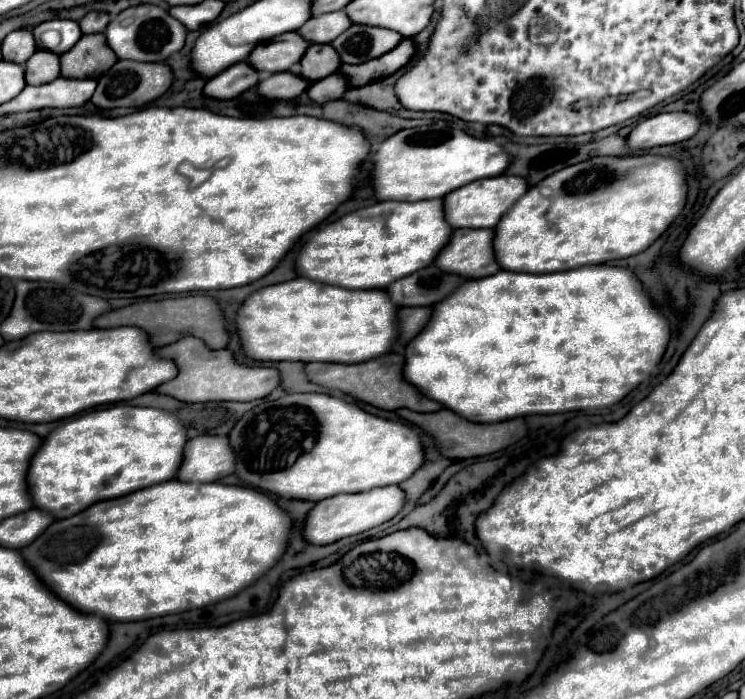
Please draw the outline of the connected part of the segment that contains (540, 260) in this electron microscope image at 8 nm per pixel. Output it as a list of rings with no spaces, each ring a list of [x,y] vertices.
[[[594,157],[530,187],[494,227],[496,261],[508,271],[548,273],[606,263],[650,247],[686,203],[686,171],[672,157]]]

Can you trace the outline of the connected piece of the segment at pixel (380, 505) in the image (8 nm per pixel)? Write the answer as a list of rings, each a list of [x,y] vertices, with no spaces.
[[[388,485],[364,493],[354,495],[334,495],[330,499],[318,501],[312,511],[306,515],[302,525],[302,537],[312,545],[328,545],[342,537],[362,533],[366,529],[372,529],[388,519],[392,519],[404,505],[404,491],[398,485]]]

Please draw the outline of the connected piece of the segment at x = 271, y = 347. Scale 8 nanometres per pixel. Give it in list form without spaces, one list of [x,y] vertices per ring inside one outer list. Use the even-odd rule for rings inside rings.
[[[298,277],[278,285],[262,287],[252,293],[236,313],[236,331],[244,355],[254,361],[362,363],[388,353],[396,343],[396,311],[396,305],[388,299],[384,291],[350,291]]]

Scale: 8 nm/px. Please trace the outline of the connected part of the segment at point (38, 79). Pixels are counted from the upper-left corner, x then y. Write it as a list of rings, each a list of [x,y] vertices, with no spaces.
[[[36,51],[24,65],[24,75],[28,85],[50,83],[52,79],[60,77],[60,57],[52,51]]]

